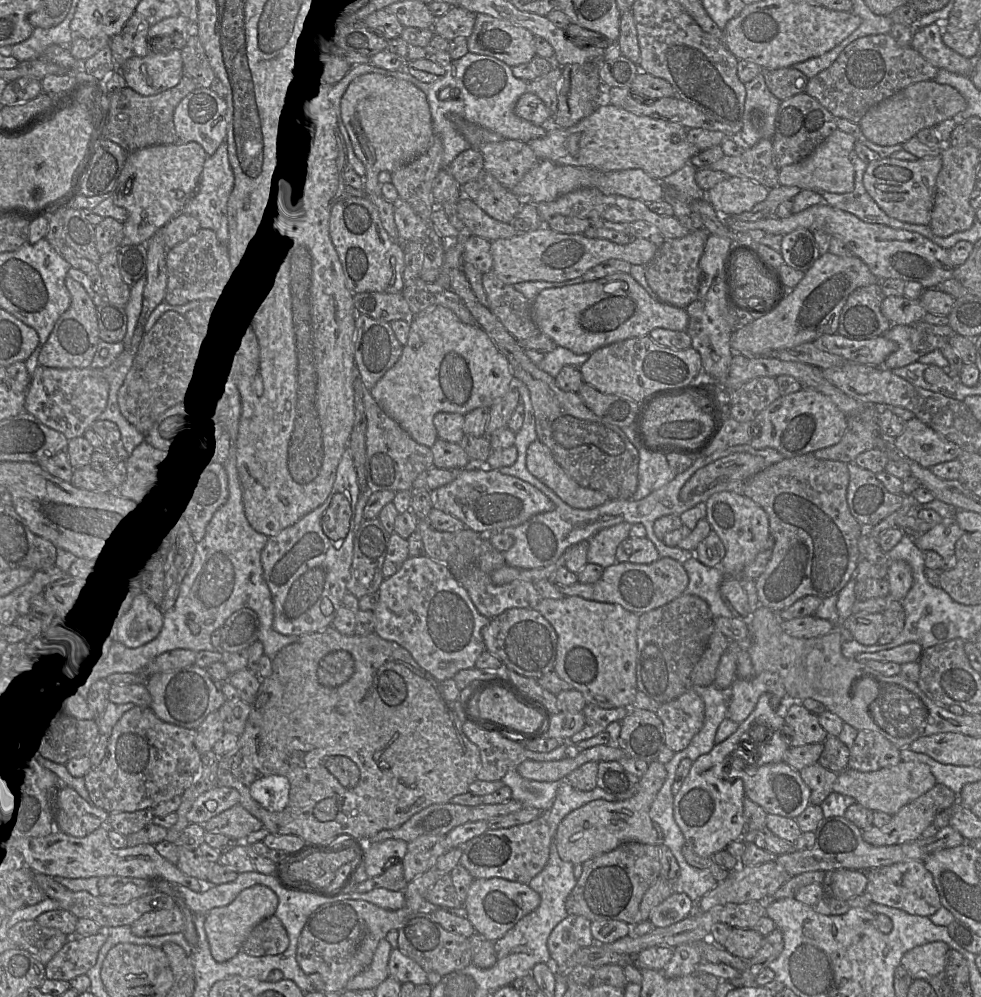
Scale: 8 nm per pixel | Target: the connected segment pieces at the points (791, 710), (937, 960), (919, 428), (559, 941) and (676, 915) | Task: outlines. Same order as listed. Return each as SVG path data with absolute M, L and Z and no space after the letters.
M800 701L788 704L784 719L794 731L790 747L824 743L829 736L819 722L819 715L809 711Z
M942 941L919 945L903 955L900 965L913 976L935 976L944 969L949 949Z
M917 417L907 420L903 432L893 441L901 452L925 468L958 459L962 451Z
M568 915L550 933L547 945L550 954L548 964L554 968L565 967L573 953L591 946L594 938L591 921L583 916Z
M673 892L651 911L648 921L655 927L670 926L691 915L695 904L685 893Z

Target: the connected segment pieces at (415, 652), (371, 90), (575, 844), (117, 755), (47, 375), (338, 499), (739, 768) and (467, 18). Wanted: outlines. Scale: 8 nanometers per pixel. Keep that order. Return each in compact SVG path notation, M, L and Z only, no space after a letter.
M426 555L409 556L395 574L383 579L378 593L379 601L372 611L375 615L374 632L408 650L413 659L438 681L453 678L460 670L474 667L479 655L486 650L482 629L490 619L479 613L466 589L458 583L446 564Z
M367 73L354 79L341 99L341 117L354 153L366 170L364 189L367 193L380 197L382 196L382 183L378 179L379 173L382 171L392 172L423 154L429 148L435 136L426 94L411 82L393 76Z
M659 761L650 762L648 765L648 770L640 778L638 791L633 797L623 801L593 800L565 816L555 832L555 845L563 861L573 865L583 864L625 843L657 844L657 832L649 810L667 778L667 770Z
M135 705L125 712L112 730L106 755L84 775L91 803L108 812L134 812L154 809L176 795L182 795L199 777L202 758L195 746L196 729L185 728L159 719L150 707Z
M38 365L26 391L25 411L34 415L44 425L63 433L67 439L82 437L107 406L109 384L99 368L52 368Z
M342 493L335 494L321 519L324 534L332 541L344 539L349 532L352 516L350 499Z
M743 750L733 755L733 760L726 767L726 774L733 779L741 779L744 783L745 796L762 807L767 814L775 814L787 818L796 819L810 804L811 791L805 784L798 771L784 761L771 763L764 766L756 766L757 761L753 758L753 750L749 761L755 763L753 768L747 768L745 773L745 756L740 758Z
M452 6L443 16L436 18L433 26L435 34L451 41L457 37L468 38L475 25L476 14L458 6Z

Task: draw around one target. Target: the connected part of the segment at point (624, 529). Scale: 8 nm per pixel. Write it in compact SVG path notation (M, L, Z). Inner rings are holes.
M621 522L614 526L605 528L588 541L590 542L587 552L589 563L598 564L603 568L609 567L616 562L616 550L618 545L630 536L632 524Z

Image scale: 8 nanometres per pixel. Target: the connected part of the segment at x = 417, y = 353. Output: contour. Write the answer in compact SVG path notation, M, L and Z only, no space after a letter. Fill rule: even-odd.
M436 306L423 313L415 315L410 322L410 331L407 343L403 346L401 356L398 361L381 377L376 385L370 390L381 409L392 419L394 419L408 434L419 444L431 448L438 439L437 430L433 424L434 416L439 412L466 413L479 408L491 407L498 399L504 396L514 385L514 376L507 358L497 349L493 341L486 332L477 325L468 325L461 322L458 317L448 308Z

